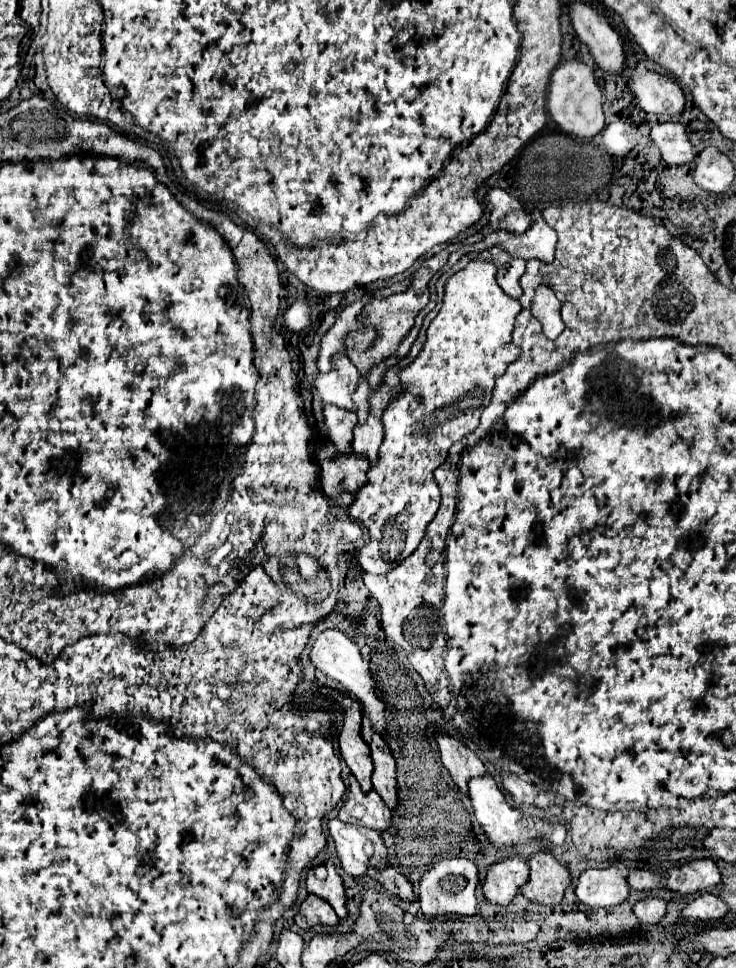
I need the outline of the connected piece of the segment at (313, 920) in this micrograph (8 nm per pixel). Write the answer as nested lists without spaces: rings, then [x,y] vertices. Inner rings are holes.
[[[308,895],[308,899],[300,905],[294,921],[300,929],[312,929],[316,925],[340,925],[340,919],[332,911],[330,903],[316,895]]]

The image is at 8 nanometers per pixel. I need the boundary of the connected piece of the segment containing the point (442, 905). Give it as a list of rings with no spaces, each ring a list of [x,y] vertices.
[[[448,857],[436,863],[420,881],[420,903],[422,911],[428,917],[446,917],[446,915],[476,915],[476,887],[478,887],[478,869],[466,857]]]

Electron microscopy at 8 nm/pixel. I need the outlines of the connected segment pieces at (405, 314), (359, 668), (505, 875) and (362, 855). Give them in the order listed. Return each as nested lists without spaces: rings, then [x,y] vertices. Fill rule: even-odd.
[[[444,253],[434,255],[434,257],[426,259],[426,261],[422,263],[422,267],[414,273],[414,285],[412,285],[406,293],[396,295],[396,297],[392,297],[392,299],[372,299],[372,303],[366,307],[366,313],[360,317],[360,323],[364,323],[364,325],[374,325],[374,327],[378,329],[378,337],[376,337],[374,345],[372,345],[366,353],[356,353],[356,351],[352,351],[352,355],[350,355],[350,361],[358,367],[360,375],[366,375],[366,373],[368,373],[372,367],[376,367],[380,361],[384,361],[384,359],[396,355],[400,341],[402,341],[402,339],[410,333],[410,329],[414,327],[416,315],[428,305],[428,299],[430,299],[428,281],[430,281],[430,277],[432,277],[436,271],[440,271],[440,267],[442,267],[444,263],[446,263],[446,255],[444,255]]]
[[[328,629],[326,633],[320,633],[320,637],[316,639],[314,643],[314,649],[312,649],[312,655],[310,655],[312,663],[324,671],[328,677],[336,679],[338,683],[342,683],[356,699],[360,699],[362,707],[364,707],[364,717],[370,719],[370,725],[374,727],[374,731],[378,731],[380,735],[384,735],[386,731],[386,713],[384,713],[384,701],[376,695],[376,681],[372,679],[372,673],[370,673],[370,665],[368,661],[364,661],[364,657],[360,655],[360,649],[358,645],[346,637],[344,633],[340,631],[334,631],[334,629]]]
[[[504,859],[488,869],[482,891],[490,903],[506,907],[520,893],[520,887],[528,883],[528,875],[530,875],[530,869],[526,861]]]
[[[330,819],[328,833],[336,841],[338,859],[348,875],[362,877],[366,875],[368,867],[380,871],[388,867],[388,849],[378,831],[350,823],[344,825],[338,819]]]

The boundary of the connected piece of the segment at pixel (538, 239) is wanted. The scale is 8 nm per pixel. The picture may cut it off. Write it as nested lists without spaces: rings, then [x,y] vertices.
[[[534,217],[532,227],[524,235],[508,235],[506,231],[496,231],[494,237],[488,237],[480,249],[488,249],[490,245],[500,245],[516,259],[538,259],[544,263],[552,263],[556,249],[556,231],[542,221],[542,217]]]

